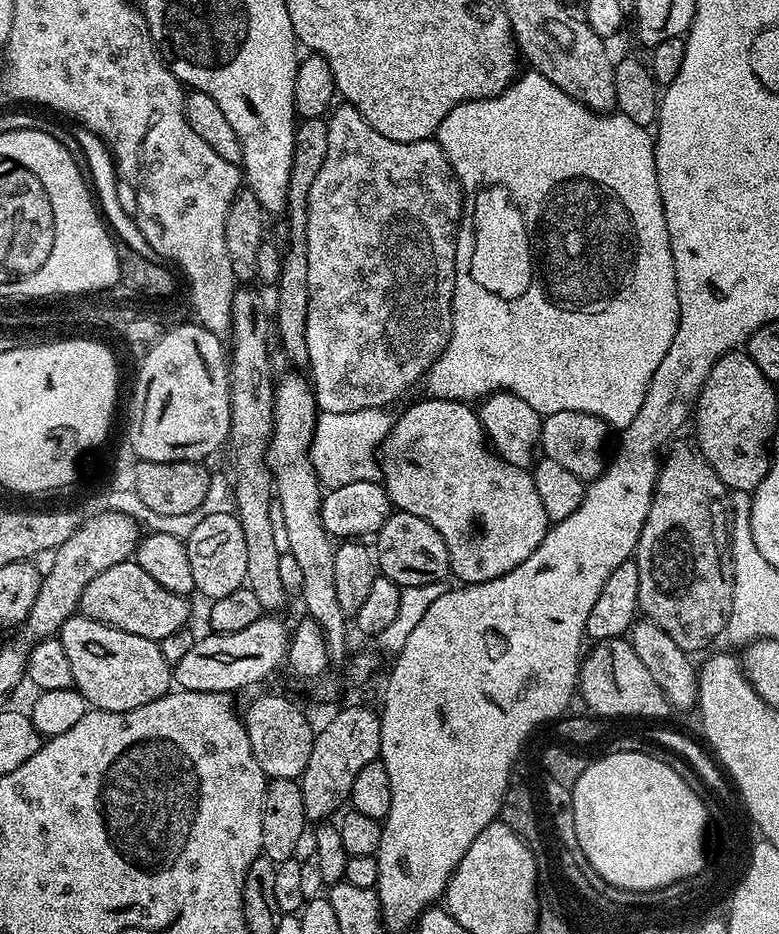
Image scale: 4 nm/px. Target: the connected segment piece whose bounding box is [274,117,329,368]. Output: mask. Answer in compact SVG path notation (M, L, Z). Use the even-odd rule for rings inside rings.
M320 117L318 119L303 119L296 127L294 162L291 166L290 183L287 187L287 206L284 218L288 226L288 240L290 246L285 247L281 260L283 262L280 276L276 283L278 290L278 304L276 314L274 310L274 326L278 328L280 342L289 360L301 366L307 367L309 350L306 349L305 322L308 313L309 283L307 281L306 263L306 210L311 183L315 175L322 168L323 159L326 158L327 135L329 128L327 121ZM296 264L304 264L304 272L296 268Z

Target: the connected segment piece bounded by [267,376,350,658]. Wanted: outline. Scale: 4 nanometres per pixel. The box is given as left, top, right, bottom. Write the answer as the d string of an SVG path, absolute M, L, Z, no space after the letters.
M284 376L274 384L273 432L268 448L268 466L275 484L274 500L282 506L283 521L286 522L287 555L298 562L302 573L302 590L299 599L304 600L307 615L318 626L322 626L329 657L336 658L348 648L349 617L344 615L338 603L334 587L334 554L337 545L322 526L320 498L322 485L312 465L312 436L316 432L316 396L312 385L300 376Z

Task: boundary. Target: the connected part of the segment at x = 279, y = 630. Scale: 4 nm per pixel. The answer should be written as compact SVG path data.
M265 614L260 617L260 619L250 622L250 626L246 626L246 630L241 632L218 632L215 634L207 634L208 636L201 635L194 642L194 646L190 646L190 650L187 654L179 660L174 666L174 684L177 689L183 690L185 692L226 692L229 694L236 694L239 688L248 688L251 684L260 684L276 667L283 665L285 663L286 657L288 655L288 641L290 639L290 628L289 625L284 625L282 621L275 620L277 618L272 614Z

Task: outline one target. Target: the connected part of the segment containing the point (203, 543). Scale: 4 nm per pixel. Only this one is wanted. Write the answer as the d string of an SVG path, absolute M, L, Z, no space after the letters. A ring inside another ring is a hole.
M226 513L204 517L186 543L190 570L194 573L196 592L199 595L208 596L209 601L214 601L222 598L222 594L230 594L230 590L246 580L246 562L243 558L246 554L245 535L237 515Z

